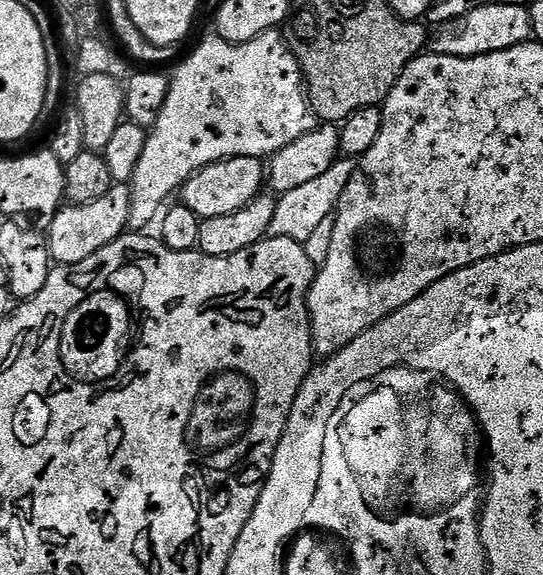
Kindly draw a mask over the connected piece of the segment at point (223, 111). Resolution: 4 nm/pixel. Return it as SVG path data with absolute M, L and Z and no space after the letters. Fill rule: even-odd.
M271 30L261 32L256 38L252 38L243 44L229 44L227 40L211 38L211 40L202 40L182 61L178 64L178 69L168 80L166 97L162 102L162 107L158 109L152 127L149 129L146 137L146 145L143 153L140 154L135 164L135 170L131 173L128 181L129 189L129 227L134 230L142 230L150 219L157 217L163 211L164 205L171 199L170 194L174 193L185 183L187 177L198 172L204 166L216 162L217 160L227 160L233 156L256 156L259 158L268 158L274 153L279 152L288 142L300 138L312 127L312 113L310 105L306 99L304 91L304 81L301 69L298 67L298 59L290 53L290 47L286 45L286 37L281 31Z

